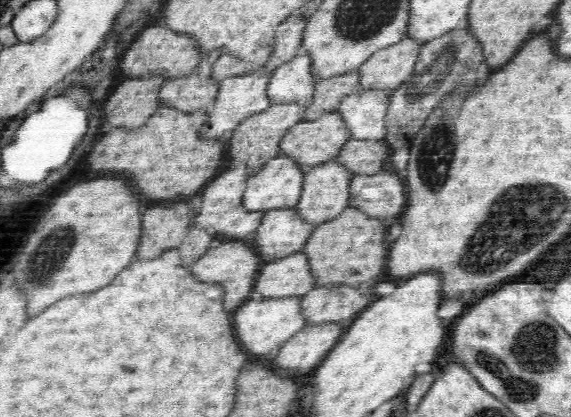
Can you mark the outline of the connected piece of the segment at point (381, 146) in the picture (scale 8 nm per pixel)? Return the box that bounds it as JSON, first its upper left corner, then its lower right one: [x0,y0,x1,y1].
[335,137,392,175]

